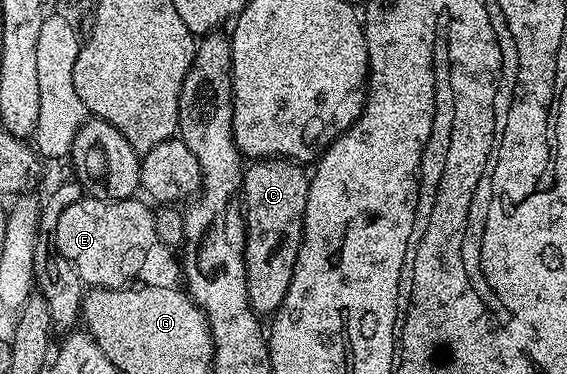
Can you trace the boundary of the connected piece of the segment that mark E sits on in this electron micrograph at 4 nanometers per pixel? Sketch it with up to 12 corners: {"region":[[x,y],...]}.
{"region":[[139,197],[70,204],[55,249],[88,288],[140,274],[176,286],[182,266]]}

